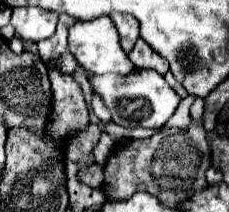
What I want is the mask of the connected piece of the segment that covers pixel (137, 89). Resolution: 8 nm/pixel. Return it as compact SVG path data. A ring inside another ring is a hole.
M141 69L136 74L128 74L128 76L121 76L118 74L88 74L88 80L90 80L90 88L94 94L98 94L102 100L104 100L104 106L110 110L112 114L112 120L120 126L130 126L130 128L136 128L136 126L142 126L142 128L162 128L168 118L174 114L178 102L180 102L180 96L166 84L166 80L158 74L158 72L152 72L152 69ZM128 98L132 102L138 102L138 112L136 112L136 120L130 120L126 114L122 114L122 108L120 108L120 102Z

